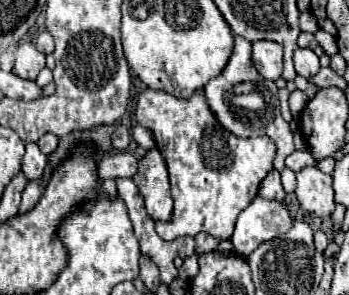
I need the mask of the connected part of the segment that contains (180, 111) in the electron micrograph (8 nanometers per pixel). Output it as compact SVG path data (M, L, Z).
M142 89L138 95L136 121L152 131L158 151L164 155L170 173L174 213L170 223L156 223L156 233L164 241L198 233L230 239L236 217L256 197L258 185L272 171L276 147L268 137L234 137L212 113L204 89L196 89L190 99L180 99L168 91Z

